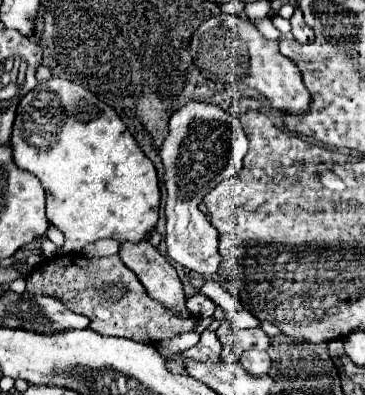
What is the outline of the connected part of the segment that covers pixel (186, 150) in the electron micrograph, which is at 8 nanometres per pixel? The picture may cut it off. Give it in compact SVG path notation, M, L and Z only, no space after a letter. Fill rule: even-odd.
M188 102L182 110L178 110L170 120L168 136L162 142L162 162L166 168L166 246L168 256L194 272L206 276L206 284L202 286L202 294L208 296L216 306L224 310L228 322L236 328L256 328L260 322L242 306L242 302L228 294L216 280L214 274L220 266L218 254L218 232L208 222L208 218L198 210L202 198L222 180L234 176L242 168L242 160L248 152L248 138L240 126L240 120L218 106L210 106L206 102Z

